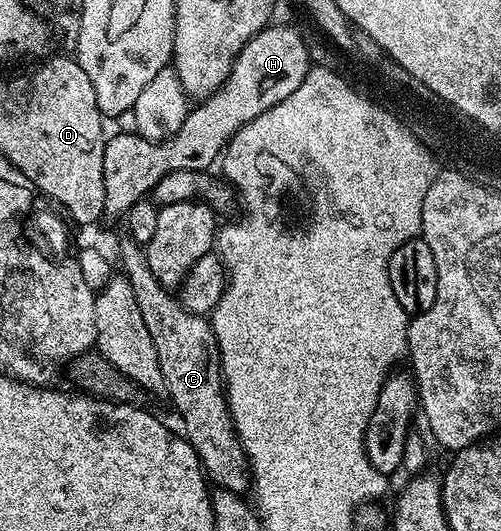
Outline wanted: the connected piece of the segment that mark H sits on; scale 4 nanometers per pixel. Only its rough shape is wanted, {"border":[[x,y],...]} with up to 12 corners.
{"border":[[269,25],[230,77],[159,141],[126,130],[102,153],[105,216],[166,173],[208,171],[238,129],[302,85],[308,47]]}

